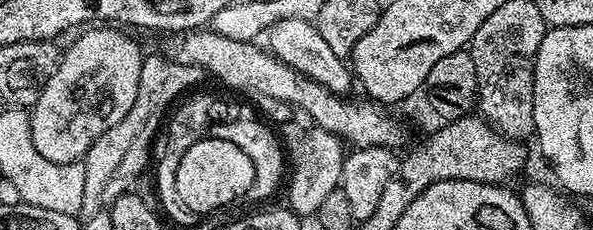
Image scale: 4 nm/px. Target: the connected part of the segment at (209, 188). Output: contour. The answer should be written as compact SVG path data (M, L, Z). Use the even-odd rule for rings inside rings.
M203 137L190 145L188 153L180 157L180 169L176 169L176 190L180 193L180 201L188 205L190 211L205 213L214 211L217 207L226 207L233 199L245 196L254 180L252 161L232 141L220 141L213 137Z

